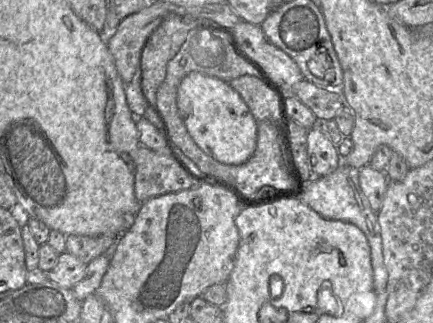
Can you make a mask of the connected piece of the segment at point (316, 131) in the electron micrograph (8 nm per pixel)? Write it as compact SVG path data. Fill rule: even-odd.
M321 121L308 130L307 151L315 177L329 175L342 164L337 146L328 137Z

